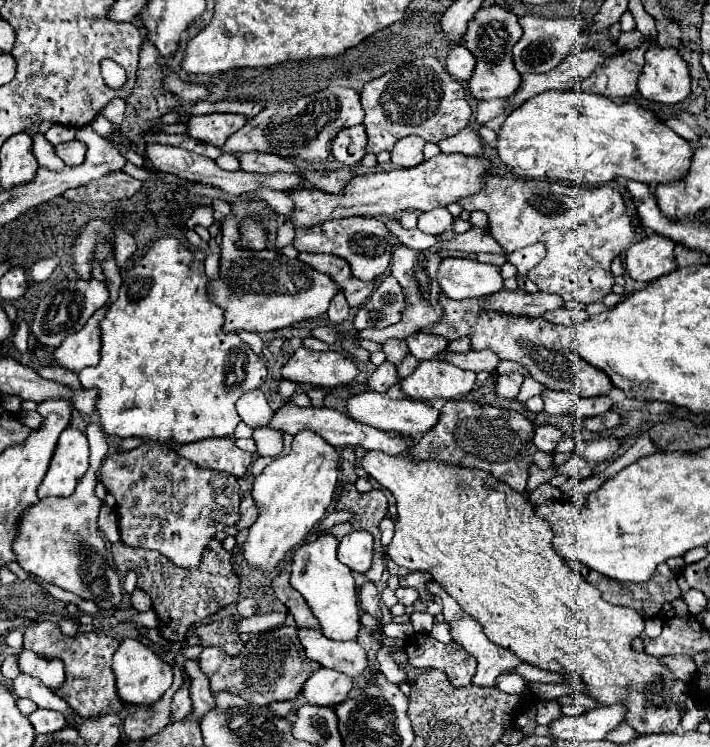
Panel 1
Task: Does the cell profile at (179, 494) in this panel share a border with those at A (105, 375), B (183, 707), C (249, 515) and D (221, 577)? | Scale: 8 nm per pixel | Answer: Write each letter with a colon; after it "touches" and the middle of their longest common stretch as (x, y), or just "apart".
A: touches (158, 444)
B: apart
C: touches (238, 513)
D: touches (166, 556)

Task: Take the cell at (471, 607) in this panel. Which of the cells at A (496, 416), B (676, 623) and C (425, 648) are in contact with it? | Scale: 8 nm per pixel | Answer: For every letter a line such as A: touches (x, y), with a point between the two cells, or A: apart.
A: touches (468, 466)
B: touches (651, 655)
C: apart

